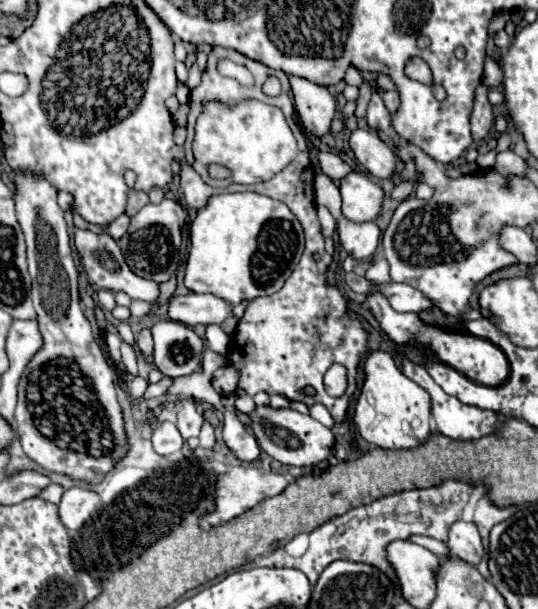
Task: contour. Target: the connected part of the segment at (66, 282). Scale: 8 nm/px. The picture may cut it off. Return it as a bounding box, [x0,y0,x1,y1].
[16,174,126,482]

